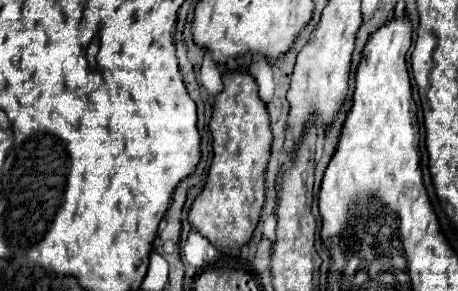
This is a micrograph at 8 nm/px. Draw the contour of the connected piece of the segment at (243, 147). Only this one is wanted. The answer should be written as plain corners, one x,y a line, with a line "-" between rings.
225,70
225,88
215,96
209,130
213,134
213,164
201,194
189,210
189,222
217,250
241,248
257,228
265,202
265,168
271,150
271,122
265,102
257,94
251,70

